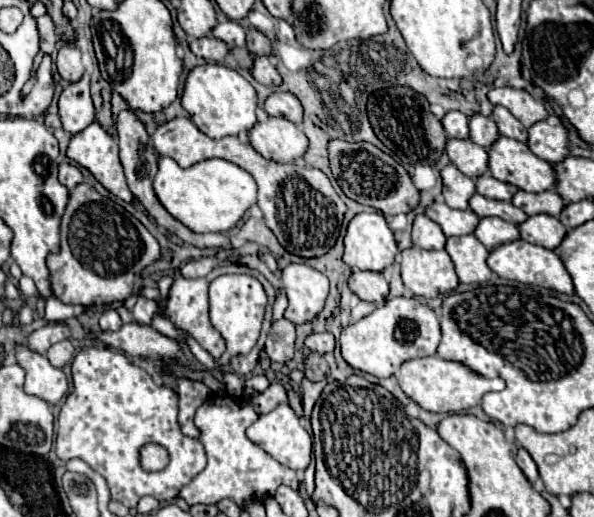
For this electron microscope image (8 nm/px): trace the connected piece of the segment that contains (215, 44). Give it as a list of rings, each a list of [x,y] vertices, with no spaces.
[[[204,35],[198,39],[188,39],[190,49],[196,57],[202,57],[206,61],[224,61],[224,57],[228,55],[230,47],[218,39],[214,39],[212,35]]]

